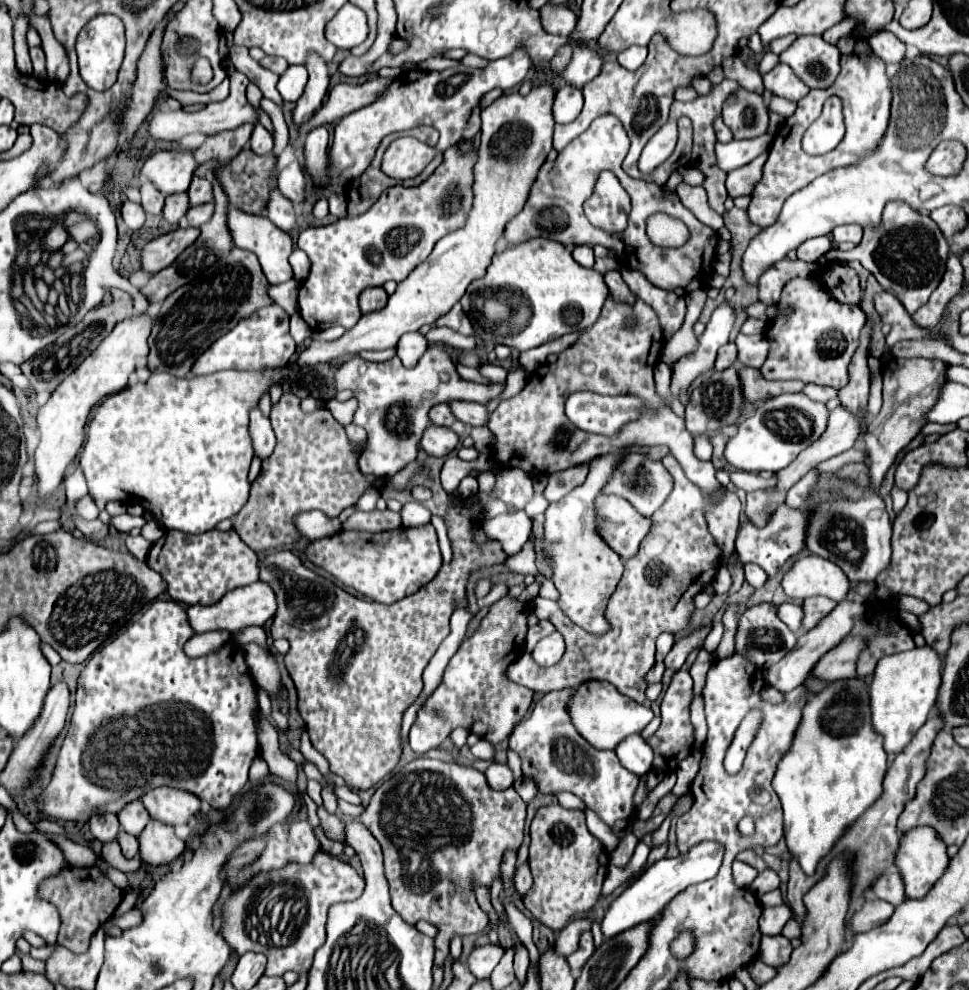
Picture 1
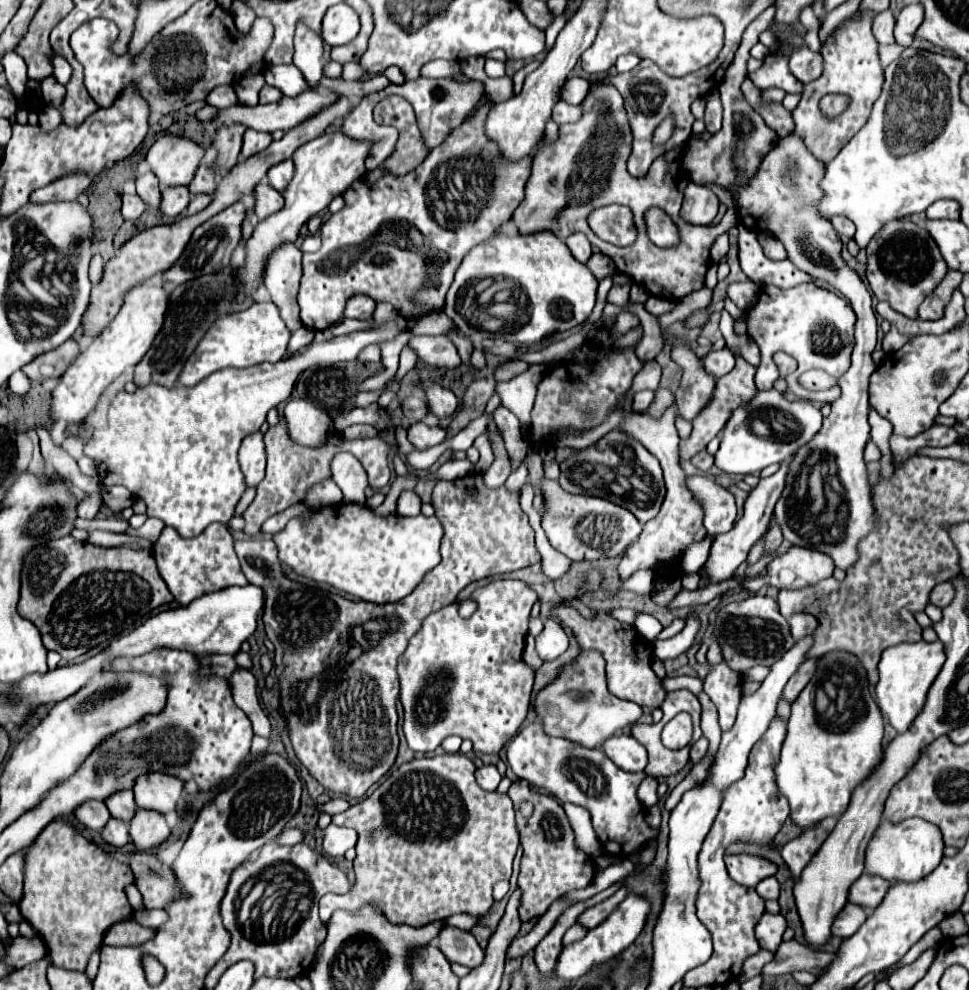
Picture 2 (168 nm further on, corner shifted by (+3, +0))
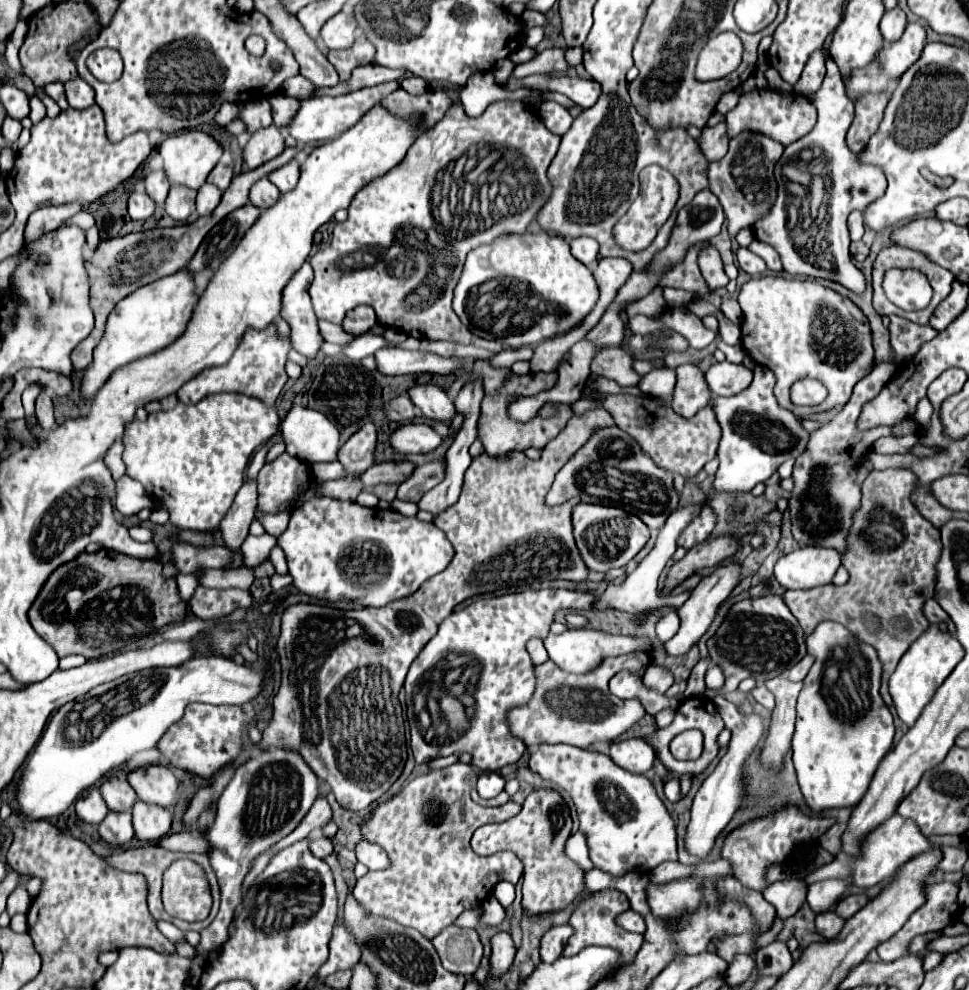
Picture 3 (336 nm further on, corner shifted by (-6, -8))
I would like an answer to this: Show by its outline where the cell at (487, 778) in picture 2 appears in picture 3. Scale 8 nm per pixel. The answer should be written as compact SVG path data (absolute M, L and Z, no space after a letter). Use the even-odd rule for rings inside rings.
M482 773L476 789L478 789L480 797L484 797L484 799L496 797L498 793L504 791L504 777L498 773Z

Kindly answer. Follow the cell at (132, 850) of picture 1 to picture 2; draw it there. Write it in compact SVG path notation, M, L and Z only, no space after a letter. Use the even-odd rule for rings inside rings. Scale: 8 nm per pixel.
M111 817L111 819L107 821L107 825L103 827L101 835L103 835L103 839L105 839L109 845L123 847L123 845L127 845L127 841L129 841L129 827L127 827L127 823L123 823L121 819Z

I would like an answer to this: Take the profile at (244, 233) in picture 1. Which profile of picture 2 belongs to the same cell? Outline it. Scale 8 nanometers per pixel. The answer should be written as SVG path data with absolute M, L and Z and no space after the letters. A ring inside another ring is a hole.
M281 245L267 261L263 283L277 305L289 331L303 327L299 319L297 291L301 279L301 251L295 245Z

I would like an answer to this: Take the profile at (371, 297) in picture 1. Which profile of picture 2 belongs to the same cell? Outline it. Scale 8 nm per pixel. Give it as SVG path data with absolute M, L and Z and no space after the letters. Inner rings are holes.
M355 295L347 301L345 305L345 311L343 311L343 317L349 317L349 319L371 319L373 311L375 311L375 301L371 301L371 297L367 295Z

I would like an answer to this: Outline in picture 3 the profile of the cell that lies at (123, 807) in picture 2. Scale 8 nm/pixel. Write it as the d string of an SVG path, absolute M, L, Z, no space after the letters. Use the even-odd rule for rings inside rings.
M120 777L106 781L100 789L102 789L102 797L104 797L108 809L116 811L116 813L130 811L138 799L136 791L128 785L128 781L120 779Z

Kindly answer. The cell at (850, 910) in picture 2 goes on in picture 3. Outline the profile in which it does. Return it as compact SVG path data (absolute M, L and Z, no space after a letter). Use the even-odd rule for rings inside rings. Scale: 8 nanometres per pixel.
M832 911L816 917L816 927L818 927L818 931L820 931L826 939L838 937L844 925L846 925L846 921L844 921L842 917L838 917L836 913L832 913Z

